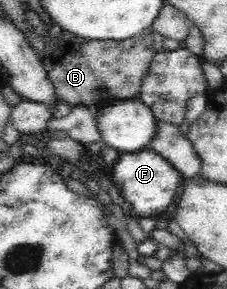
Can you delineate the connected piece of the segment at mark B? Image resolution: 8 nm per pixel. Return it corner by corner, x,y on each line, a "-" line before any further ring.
151,26
126,40
84,40
68,32
64,35
64,32
55,47
47,46
43,65
48,79
61,102
72,104
72,108
83,104
95,115
106,102
138,99
142,78
148,72
152,57
164,51
164,37

